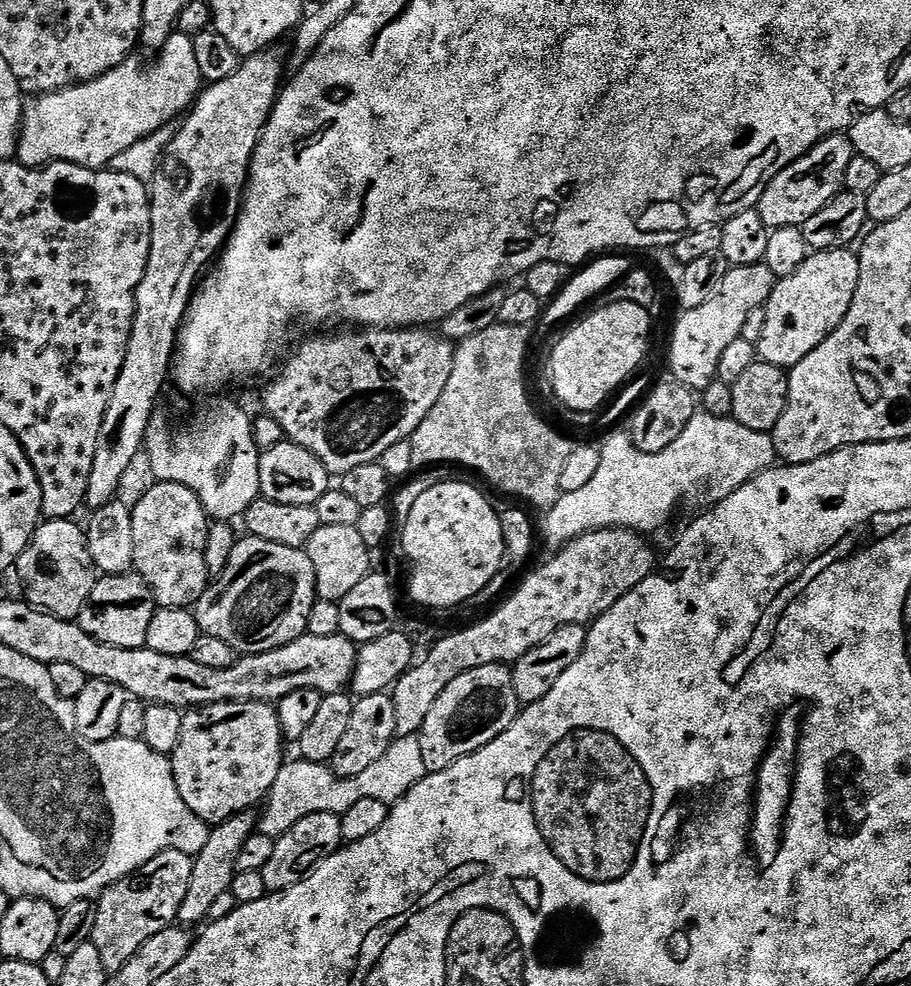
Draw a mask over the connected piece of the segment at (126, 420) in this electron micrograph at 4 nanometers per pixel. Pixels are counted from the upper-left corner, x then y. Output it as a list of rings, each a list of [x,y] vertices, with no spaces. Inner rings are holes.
[[[265,50],[247,57],[247,59],[241,63],[240,68],[234,70],[234,74],[230,74],[230,78],[222,78],[222,82],[208,84],[207,87],[201,91],[200,95],[197,96],[195,103],[188,108],[182,120],[184,125],[182,125],[181,128],[177,127],[175,129],[173,140],[169,142],[169,146],[160,160],[157,172],[152,178],[150,183],[150,199],[152,202],[150,258],[146,262],[146,270],[142,274],[142,282],[138,282],[138,286],[136,287],[136,313],[134,314],[134,322],[130,330],[130,342],[126,342],[126,359],[122,362],[122,370],[118,370],[118,382],[114,382],[114,390],[110,390],[110,402],[106,406],[106,414],[102,418],[102,430],[98,430],[98,446],[94,449],[94,466],[91,467],[90,481],[87,483],[87,494],[85,496],[85,505],[91,511],[96,511],[108,504],[112,499],[115,499],[115,496],[119,493],[117,490],[135,456],[138,455],[139,452],[141,455],[142,449],[145,447],[148,439],[148,427],[150,426],[154,413],[157,411],[156,399],[159,398],[160,391],[164,388],[164,383],[167,385],[170,380],[172,357],[176,353],[176,338],[180,334],[180,324],[184,320],[185,313],[188,312],[188,306],[194,295],[194,289],[197,287],[202,273],[213,263],[214,257],[223,249],[228,237],[232,235],[233,228],[236,226],[236,217],[240,215],[240,202],[244,199],[244,186],[248,182],[248,171],[250,170],[252,155],[258,146],[261,134],[264,132],[266,122],[270,118],[272,108],[276,104],[276,97],[280,94],[282,87],[282,79],[280,80],[280,78],[283,74],[283,58],[276,53],[276,50]]]

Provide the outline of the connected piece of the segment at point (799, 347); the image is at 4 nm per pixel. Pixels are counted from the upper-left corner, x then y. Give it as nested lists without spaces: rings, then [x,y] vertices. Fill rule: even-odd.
[[[835,248],[825,252],[813,251],[794,270],[794,274],[777,279],[776,289],[770,294],[768,303],[764,305],[766,324],[762,329],[762,336],[758,343],[758,356],[765,364],[773,364],[785,370],[791,370],[795,364],[802,362],[810,350],[822,346],[826,338],[846,318],[846,310],[854,302],[854,290],[858,290],[858,278],[860,277],[860,258],[855,252],[847,248]]]

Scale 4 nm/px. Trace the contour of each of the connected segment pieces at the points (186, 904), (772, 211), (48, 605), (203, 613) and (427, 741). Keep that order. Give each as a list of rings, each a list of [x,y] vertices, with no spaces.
[[[249,810],[222,821],[209,831],[206,846],[202,846],[202,850],[194,857],[192,862],[194,874],[190,874],[190,886],[186,889],[186,898],[182,901],[178,917],[181,925],[193,926],[192,924],[205,923],[208,920],[212,903],[220,895],[232,890],[232,883],[237,873],[238,850],[242,850],[246,838],[250,838],[252,833],[257,831],[257,828],[257,813]]]
[[[837,134],[819,140],[802,158],[785,166],[781,172],[766,186],[760,199],[758,210],[762,214],[762,222],[771,230],[803,226],[806,218],[814,218],[830,198],[834,198],[843,188],[846,169],[850,167],[853,155],[852,143],[847,135]]]
[[[75,519],[44,520],[36,525],[36,533],[16,559],[14,573],[20,579],[23,599],[34,608],[50,614],[54,618],[76,620],[90,590],[98,579],[94,562],[90,558],[88,538],[83,527],[76,525]]]
[[[245,535],[237,539],[234,554],[230,554],[230,562],[226,562],[226,570],[209,583],[194,611],[203,635],[227,642],[240,656],[253,656],[286,646],[305,635],[311,608],[317,599],[314,562],[310,562],[305,549],[278,546],[278,542],[266,542],[262,538]]]
[[[502,664],[478,666],[474,670],[466,670],[466,674],[458,674],[442,694],[438,694],[438,702],[426,714],[426,722],[422,722],[418,739],[422,746],[422,762],[426,762],[429,772],[441,772],[458,758],[466,758],[482,746],[494,742],[494,738],[510,730],[512,723],[522,711],[518,694],[514,694],[514,678],[511,667]]]

